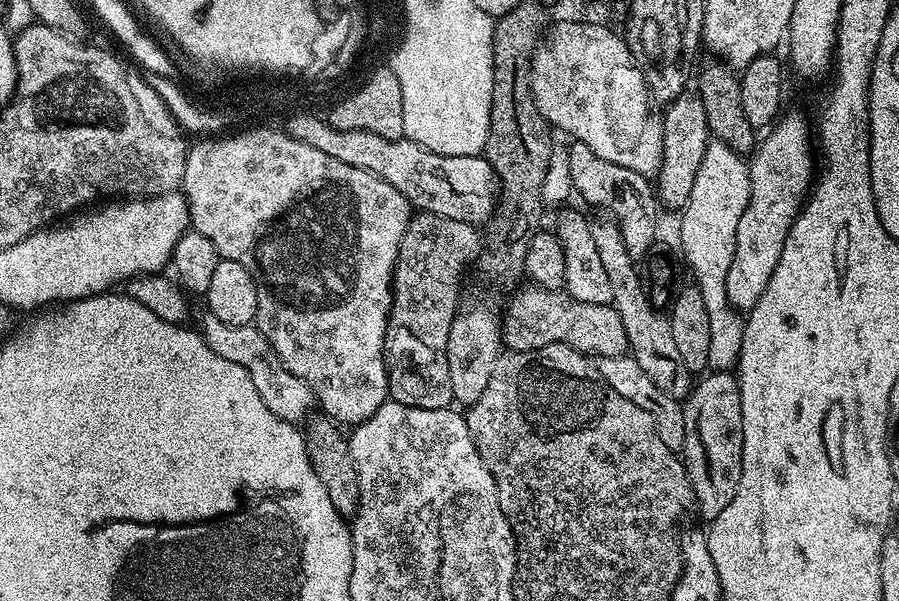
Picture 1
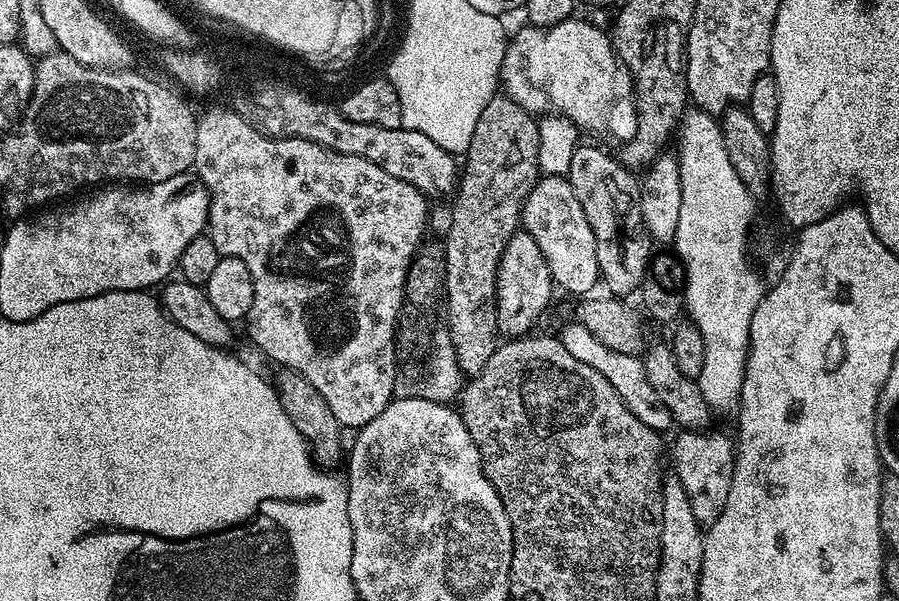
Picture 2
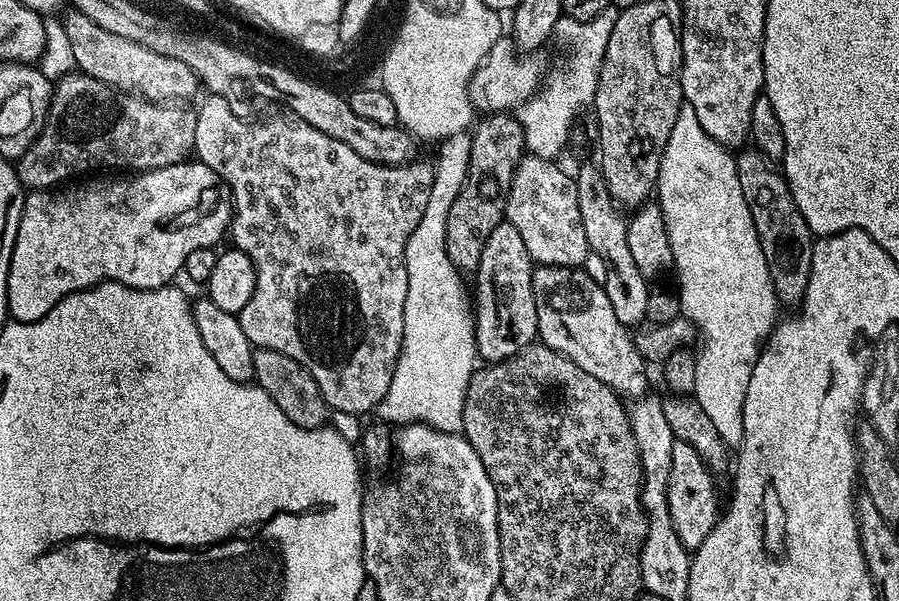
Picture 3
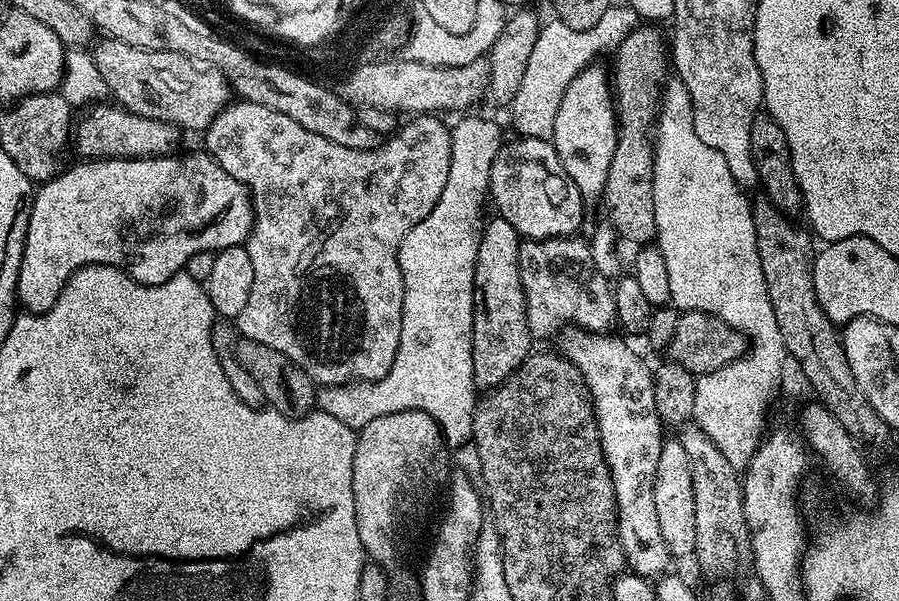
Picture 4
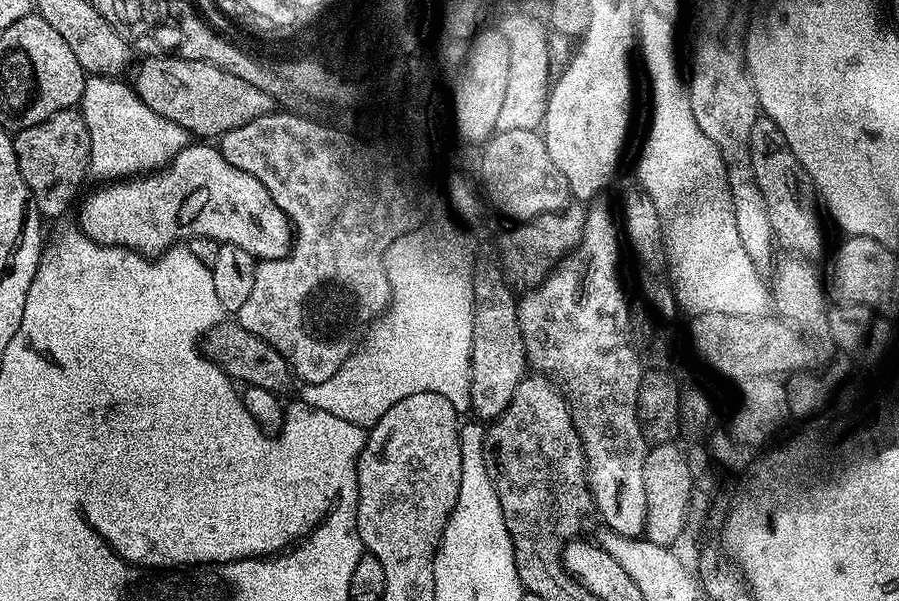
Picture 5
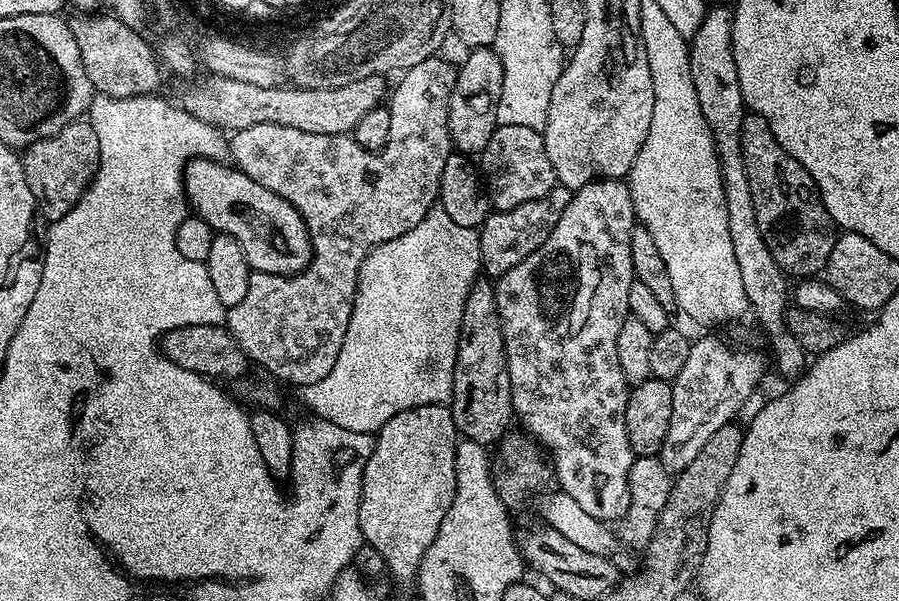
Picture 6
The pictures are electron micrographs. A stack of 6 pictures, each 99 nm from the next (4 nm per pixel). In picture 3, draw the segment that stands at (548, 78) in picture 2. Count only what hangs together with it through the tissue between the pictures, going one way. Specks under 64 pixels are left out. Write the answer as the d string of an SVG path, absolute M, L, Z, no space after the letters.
M501 35L500 40L490 46L490 54L486 54L468 83L468 97L473 109L480 114L504 114L518 109L535 95L546 76L546 69L539 58L536 54L521 55L511 35Z

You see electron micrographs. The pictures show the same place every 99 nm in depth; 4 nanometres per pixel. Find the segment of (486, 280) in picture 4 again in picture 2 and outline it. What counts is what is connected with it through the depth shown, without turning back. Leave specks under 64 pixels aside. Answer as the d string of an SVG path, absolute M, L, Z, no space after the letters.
M518 230L506 242L502 250L500 265L496 271L496 331L504 338L527 336L540 320L540 315L548 308L552 300L554 285L550 266L546 266L546 258L542 258L542 250L538 250L538 242L530 238L530 234Z

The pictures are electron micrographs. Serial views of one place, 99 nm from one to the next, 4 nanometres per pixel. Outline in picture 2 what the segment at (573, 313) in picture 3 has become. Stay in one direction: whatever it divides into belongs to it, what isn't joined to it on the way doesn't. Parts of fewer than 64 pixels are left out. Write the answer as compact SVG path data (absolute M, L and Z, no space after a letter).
M571 323L558 332L558 339L562 342L562 346L566 346L566 350L570 350L570 354L574 354L574 358L578 358L578 362L586 362L586 366L590 366L590 370L598 370L598 374L602 374L602 378L606 378L606 382L610 382L610 386L614 386L618 398L622 398L622 402L626 402L626 406L636 415L638 422L650 426L658 433L667 433L667 428L673 427L672 415L670 410L666 410L666 406L662 406L662 398L658 398L658 394L654 394L654 386L650 386L650 382L646 382L643 359L639 355L618 354L618 350L610 350L606 346L602 346L602 342L598 342L594 338L594 334L590 334L590 330L586 330L583 324Z

